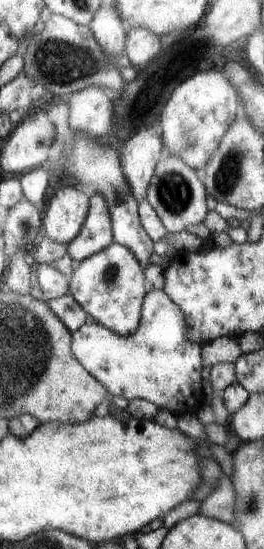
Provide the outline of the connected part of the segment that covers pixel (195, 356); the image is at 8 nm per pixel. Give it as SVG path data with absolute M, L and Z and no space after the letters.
M154 288L146 292L139 326L131 336L119 336L97 322L85 323L72 332L72 353L112 395L123 396L128 401L143 399L177 416L189 415L196 413L206 400L201 377L202 346L193 343L185 329L181 309L163 289Z

